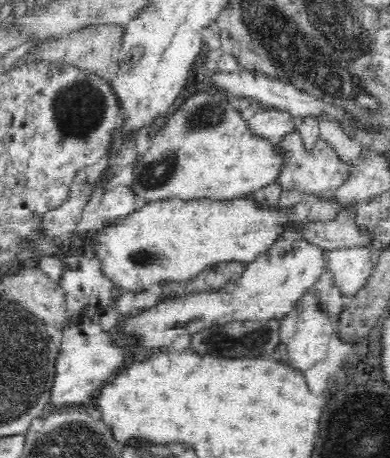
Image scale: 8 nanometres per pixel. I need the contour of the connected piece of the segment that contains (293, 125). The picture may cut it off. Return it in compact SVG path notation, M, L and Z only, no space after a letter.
M261 106L255 114L248 114L248 124L254 134L260 137L278 140L284 135L290 135L292 131L298 130L300 119L288 110L268 109Z

